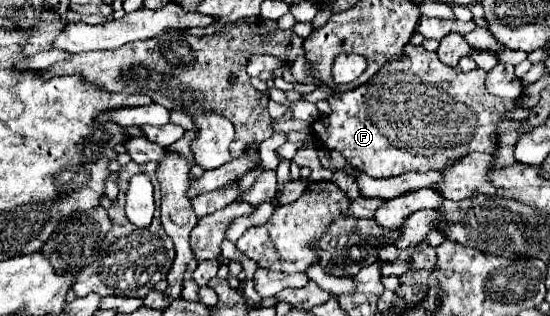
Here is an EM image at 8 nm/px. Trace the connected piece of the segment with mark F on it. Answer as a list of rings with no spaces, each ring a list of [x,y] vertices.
[[[406,44],[402,60],[390,60],[384,64],[370,82],[350,90],[336,92],[332,90],[328,104],[332,112],[318,118],[312,124],[316,142],[326,150],[340,152],[350,166],[360,172],[366,172],[374,178],[390,178],[404,172],[444,172],[446,166],[468,152],[496,152],[496,124],[506,110],[518,106],[514,100],[492,96],[486,86],[486,72],[480,68],[472,72],[462,72],[458,66],[446,66],[438,60],[436,52],[428,52],[422,46]]]

